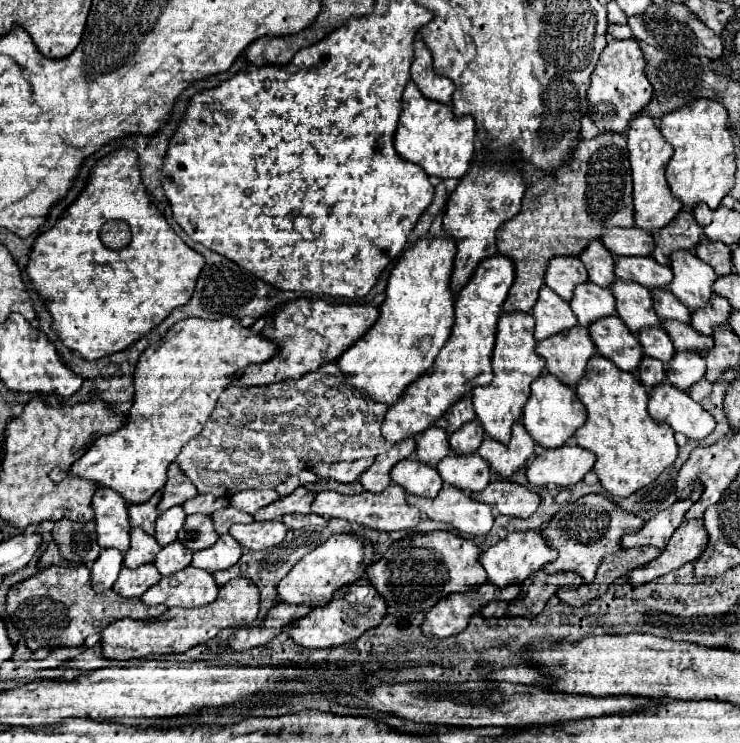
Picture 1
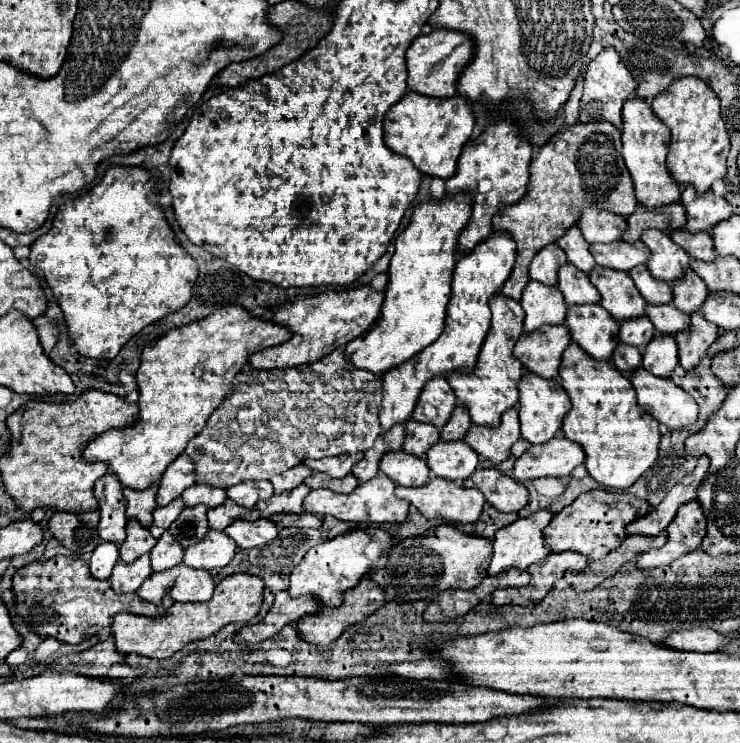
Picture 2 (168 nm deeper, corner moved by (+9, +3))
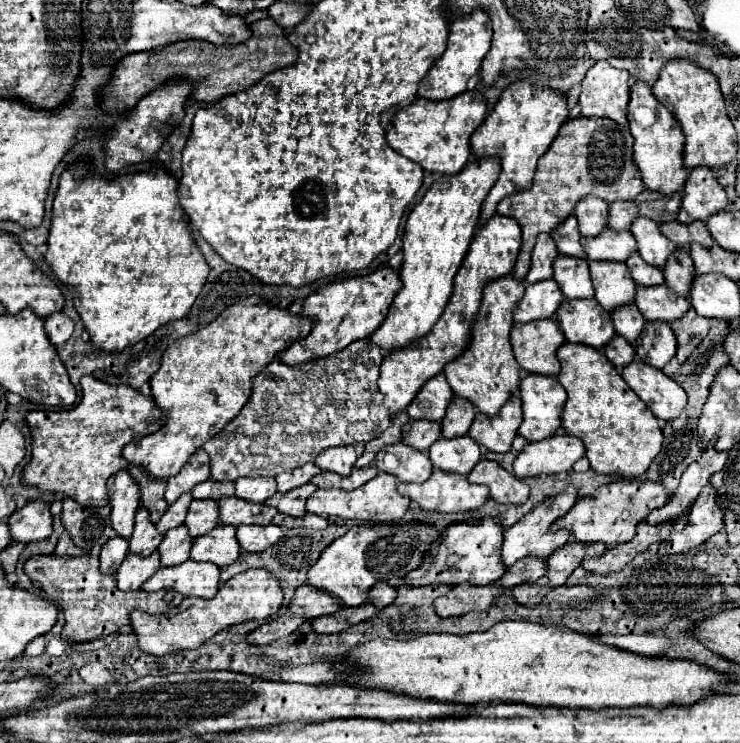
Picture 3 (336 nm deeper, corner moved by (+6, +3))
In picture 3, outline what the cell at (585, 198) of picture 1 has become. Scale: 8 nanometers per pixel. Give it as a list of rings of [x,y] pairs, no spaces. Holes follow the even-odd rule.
[[[569,118],[561,128],[549,150],[539,158],[533,188],[507,196],[497,204],[497,214],[519,222],[523,232],[521,252],[513,270],[513,278],[525,280],[531,266],[531,252],[535,238],[541,232],[553,232],[567,220],[575,204],[585,196],[597,196],[605,202],[631,200],[645,190],[637,166],[633,164],[633,136],[629,128],[619,126],[607,118]]]

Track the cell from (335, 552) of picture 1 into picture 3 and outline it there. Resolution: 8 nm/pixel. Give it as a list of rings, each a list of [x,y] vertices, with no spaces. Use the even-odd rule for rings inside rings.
[[[385,522],[379,524],[379,530],[353,526],[345,536],[337,538],[327,550],[323,550],[315,566],[307,572],[307,582],[337,596],[345,606],[361,606],[375,582],[393,580],[415,570],[437,534],[439,532],[433,526],[421,522]]]

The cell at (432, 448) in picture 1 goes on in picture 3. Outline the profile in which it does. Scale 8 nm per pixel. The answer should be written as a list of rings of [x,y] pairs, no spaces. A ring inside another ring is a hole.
[[[409,420],[403,426],[403,442],[415,450],[427,452],[427,448],[441,438],[441,424],[433,420]]]

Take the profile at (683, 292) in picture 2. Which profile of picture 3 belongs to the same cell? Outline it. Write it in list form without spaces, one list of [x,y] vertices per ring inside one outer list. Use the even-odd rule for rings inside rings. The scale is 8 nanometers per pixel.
[[[679,248],[667,262],[665,270],[665,282],[671,290],[675,290],[679,296],[685,296],[689,298],[691,294],[691,282],[695,278],[695,266],[693,266],[693,260],[691,256]]]

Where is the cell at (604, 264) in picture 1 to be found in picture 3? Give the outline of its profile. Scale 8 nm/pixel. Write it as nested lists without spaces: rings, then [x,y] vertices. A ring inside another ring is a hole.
[[[569,216],[563,224],[559,224],[553,230],[553,240],[557,242],[557,250],[563,256],[575,256],[575,258],[585,258],[583,246],[581,246],[581,234],[577,228],[577,218]]]

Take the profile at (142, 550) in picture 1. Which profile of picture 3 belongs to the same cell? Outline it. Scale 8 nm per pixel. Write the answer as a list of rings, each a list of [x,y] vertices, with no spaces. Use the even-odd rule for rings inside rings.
[[[139,508],[135,516],[135,530],[129,538],[129,552],[137,556],[149,556],[157,550],[161,538],[163,536],[157,532],[155,524],[149,522],[149,512],[145,508]]]

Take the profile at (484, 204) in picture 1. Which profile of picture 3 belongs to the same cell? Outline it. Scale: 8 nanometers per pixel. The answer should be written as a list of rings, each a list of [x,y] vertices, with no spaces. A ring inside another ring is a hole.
[[[527,82],[513,84],[513,86],[505,88],[505,92],[501,94],[493,112],[473,132],[473,136],[471,136],[473,158],[481,160],[485,156],[491,156],[491,158],[501,160],[501,174],[481,206],[481,218],[479,218],[481,226],[485,222],[489,222],[489,218],[495,214],[497,202],[501,202],[505,196],[529,190],[533,186],[537,160],[541,158],[541,154],[549,148],[553,138],[557,136],[559,126],[569,118],[569,110],[567,110],[565,102],[567,102],[567,98],[555,90],[531,86]]]

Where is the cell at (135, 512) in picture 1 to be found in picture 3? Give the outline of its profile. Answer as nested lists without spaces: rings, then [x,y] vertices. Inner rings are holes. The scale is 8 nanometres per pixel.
[[[131,466],[129,472],[131,472],[131,476],[135,478],[135,482],[141,490],[141,506],[149,510],[151,522],[157,524],[159,518],[163,516],[163,512],[167,510],[167,502],[163,500],[165,480],[149,480],[147,474],[137,466]]]

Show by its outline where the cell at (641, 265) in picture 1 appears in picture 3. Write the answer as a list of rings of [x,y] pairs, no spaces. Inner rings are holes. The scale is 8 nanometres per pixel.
[[[607,228],[595,238],[581,238],[587,260],[611,260],[625,262],[631,254],[637,252],[635,236],[631,232],[615,232]]]

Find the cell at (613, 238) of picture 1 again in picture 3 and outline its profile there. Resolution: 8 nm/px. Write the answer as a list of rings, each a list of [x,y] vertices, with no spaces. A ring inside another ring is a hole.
[[[587,196],[579,200],[579,204],[575,206],[575,216],[579,220],[581,236],[587,236],[587,238],[599,236],[603,230],[607,230],[609,204],[601,198]]]

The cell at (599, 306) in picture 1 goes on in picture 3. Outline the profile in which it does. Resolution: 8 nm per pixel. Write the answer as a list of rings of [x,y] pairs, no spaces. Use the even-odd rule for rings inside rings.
[[[557,256],[553,262],[555,276],[553,280],[559,284],[565,298],[591,298],[593,286],[589,278],[587,260],[571,258],[571,256]]]

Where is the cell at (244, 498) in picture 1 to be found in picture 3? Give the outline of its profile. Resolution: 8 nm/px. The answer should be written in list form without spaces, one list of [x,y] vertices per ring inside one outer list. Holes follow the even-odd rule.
[[[273,477],[239,478],[235,482],[235,496],[247,502],[263,504],[275,492],[277,484]]]

